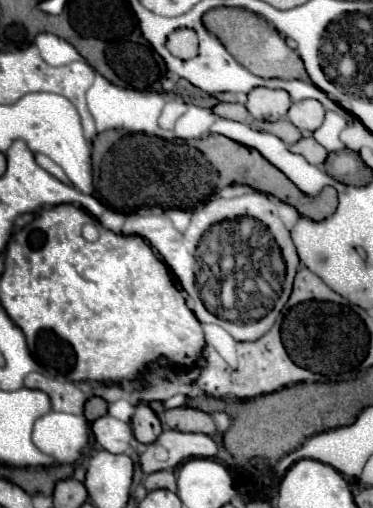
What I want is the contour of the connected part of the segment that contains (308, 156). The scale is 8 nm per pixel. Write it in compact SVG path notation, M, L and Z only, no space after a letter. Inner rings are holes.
M314 137L300 139L298 143L290 145L288 149L290 149L292 153L302 155L308 163L312 163L312 165L316 165L316 167L320 167L320 165L326 161L326 157L328 157L328 151L326 151Z

